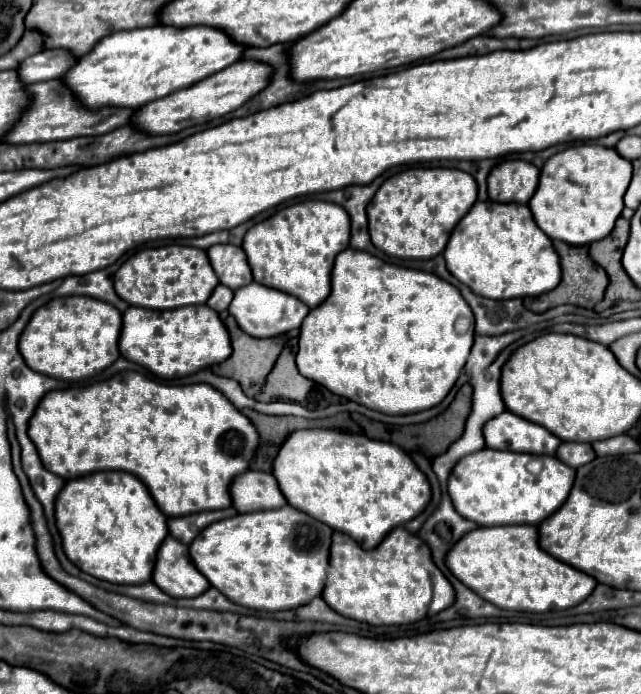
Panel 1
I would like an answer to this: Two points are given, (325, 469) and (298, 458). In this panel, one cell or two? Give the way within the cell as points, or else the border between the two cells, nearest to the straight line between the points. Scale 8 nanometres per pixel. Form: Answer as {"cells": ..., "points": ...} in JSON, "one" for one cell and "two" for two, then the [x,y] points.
{"cells":"one","points":[[322,456]]}

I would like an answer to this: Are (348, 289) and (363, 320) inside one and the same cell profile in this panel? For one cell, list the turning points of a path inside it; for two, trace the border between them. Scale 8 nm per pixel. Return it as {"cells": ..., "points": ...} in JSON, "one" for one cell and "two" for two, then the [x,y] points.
{"cells":"one","points":[[356,303]]}

